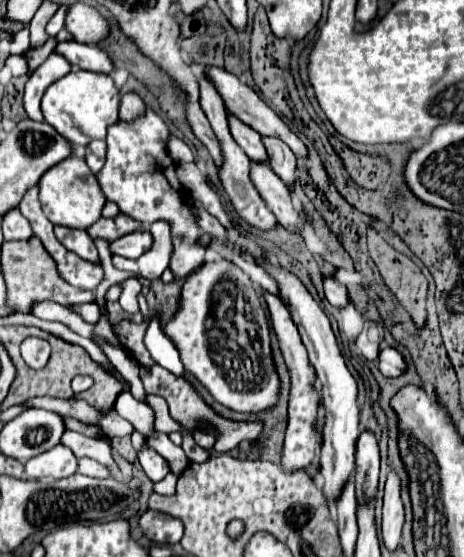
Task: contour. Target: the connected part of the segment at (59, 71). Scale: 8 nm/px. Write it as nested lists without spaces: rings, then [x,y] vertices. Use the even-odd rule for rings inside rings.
[[[51,53],[49,59],[31,73],[31,77],[25,85],[25,93],[23,93],[23,107],[25,107],[29,119],[45,121],[43,115],[41,115],[41,109],[39,109],[41,97],[51,83],[55,83],[57,79],[61,79],[69,71],[71,71],[71,65],[67,63],[67,59]]]

